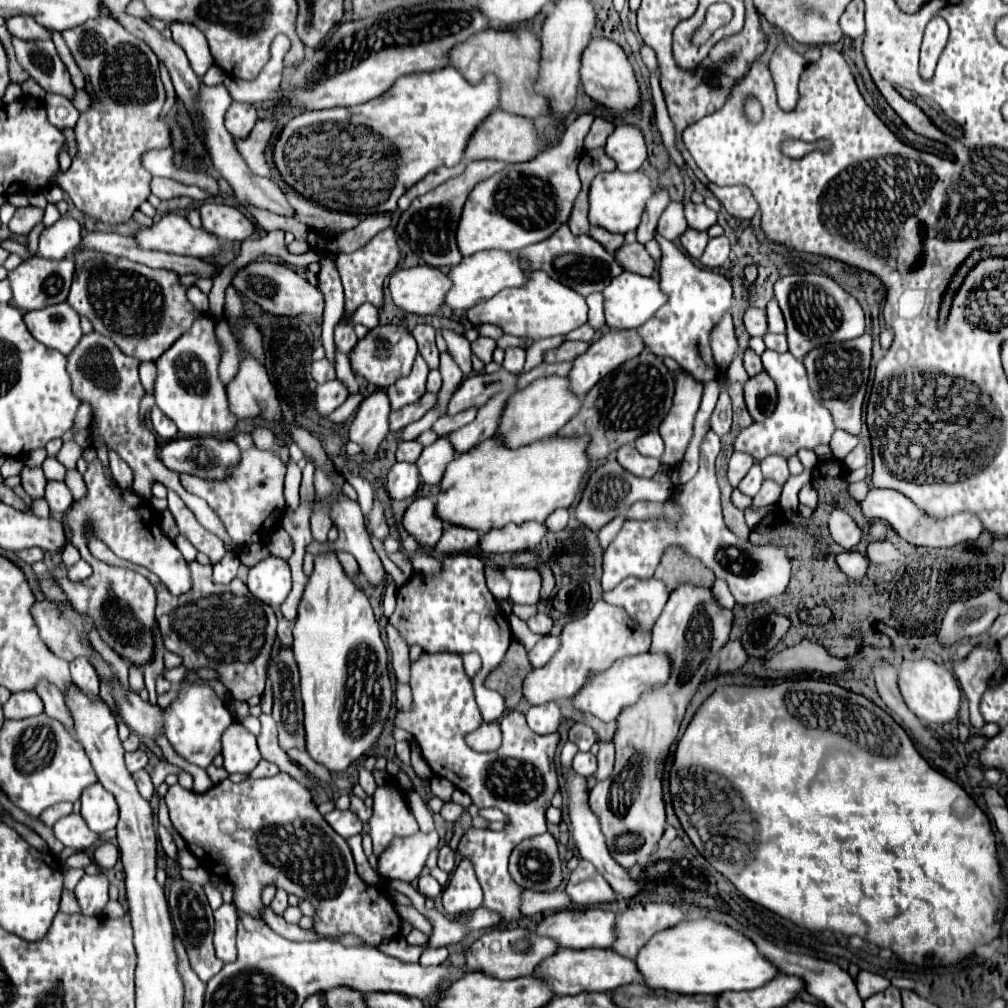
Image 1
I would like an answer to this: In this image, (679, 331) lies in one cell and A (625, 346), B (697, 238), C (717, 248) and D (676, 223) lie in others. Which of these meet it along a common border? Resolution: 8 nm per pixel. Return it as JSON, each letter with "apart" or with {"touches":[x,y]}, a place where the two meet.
{"A":{"touches":[642,339]},"B":{"touches":[685,252]},"C":{"touches":[707,268]},"D":{"touches":[666,239]}}

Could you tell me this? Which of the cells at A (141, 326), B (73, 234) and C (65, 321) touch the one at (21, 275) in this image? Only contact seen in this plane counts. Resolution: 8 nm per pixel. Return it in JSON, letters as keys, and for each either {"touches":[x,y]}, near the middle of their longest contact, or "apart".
{"A":{"touches":[72,277]},"B":{"touches":[52,259]},"C":{"touches":[44,307]}}

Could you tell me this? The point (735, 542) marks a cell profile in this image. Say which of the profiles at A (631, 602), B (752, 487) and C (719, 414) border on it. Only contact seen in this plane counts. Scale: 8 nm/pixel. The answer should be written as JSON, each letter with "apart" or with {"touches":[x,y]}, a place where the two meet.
{"A":{"touches":[628,577]},"B":"apart","C":{"touches":[715,433]}}

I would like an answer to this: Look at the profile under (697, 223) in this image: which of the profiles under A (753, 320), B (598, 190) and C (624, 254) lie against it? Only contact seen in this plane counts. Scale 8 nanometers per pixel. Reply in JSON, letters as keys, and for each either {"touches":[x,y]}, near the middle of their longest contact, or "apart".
{"A":"apart","B":"apart","C":"apart"}

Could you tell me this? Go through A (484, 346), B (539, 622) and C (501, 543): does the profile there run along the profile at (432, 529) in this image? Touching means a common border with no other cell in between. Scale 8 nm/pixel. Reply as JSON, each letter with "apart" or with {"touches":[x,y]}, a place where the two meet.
{"A":"apart","B":"apart","C":"apart"}

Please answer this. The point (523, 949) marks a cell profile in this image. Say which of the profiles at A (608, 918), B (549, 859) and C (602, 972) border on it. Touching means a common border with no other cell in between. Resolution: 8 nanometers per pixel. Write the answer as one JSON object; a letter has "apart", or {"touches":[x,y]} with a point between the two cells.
{"A":{"touches":[547,937]},"B":"apart","C":{"touches":[546,959]}}

